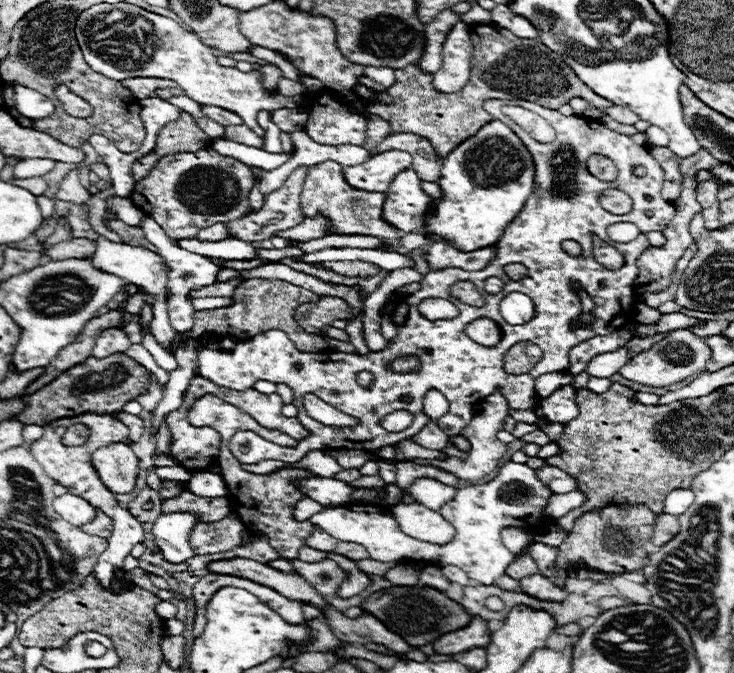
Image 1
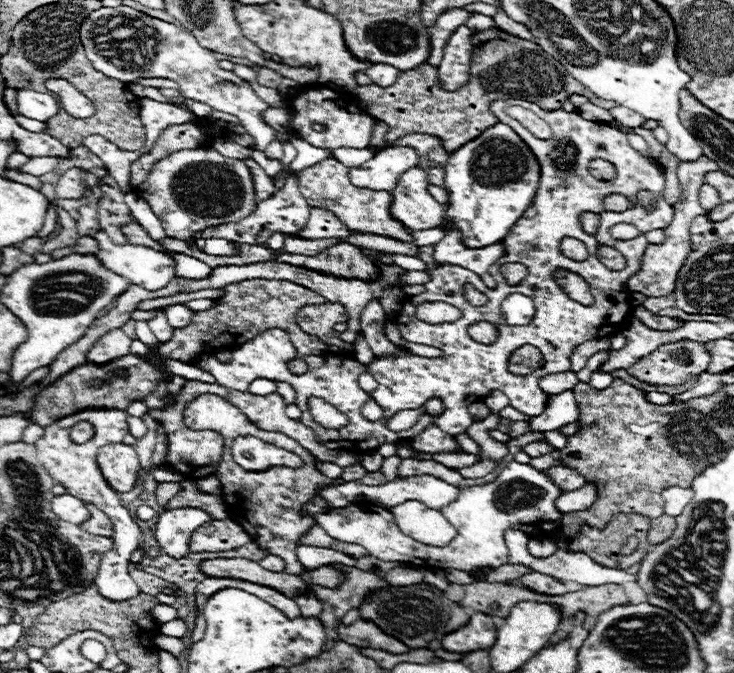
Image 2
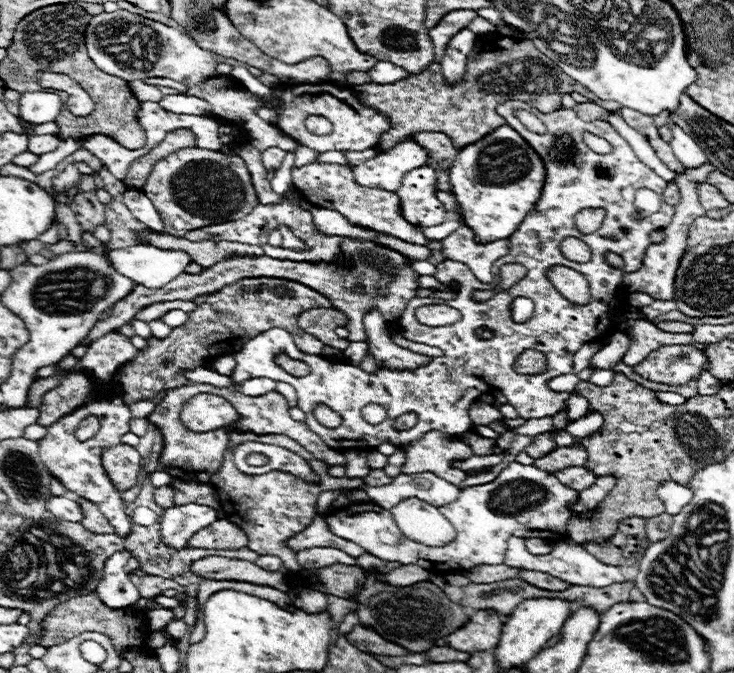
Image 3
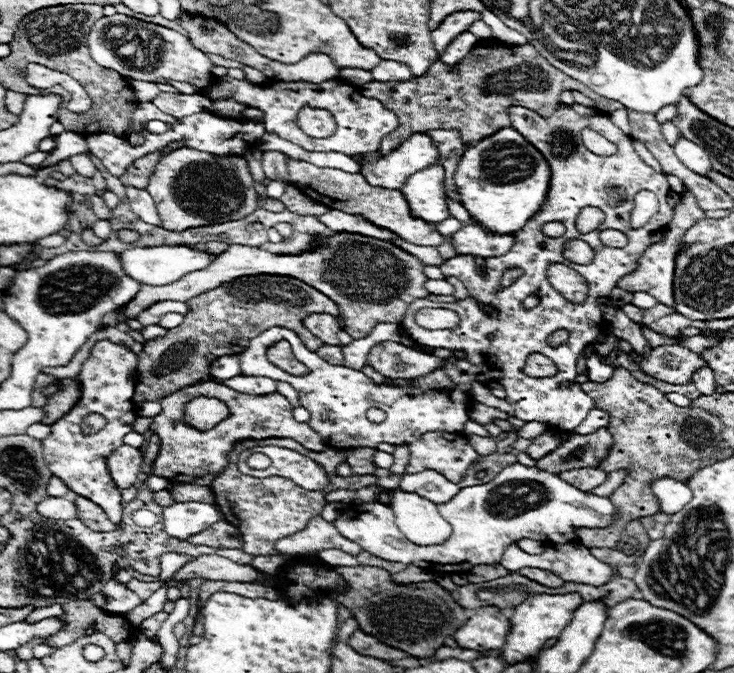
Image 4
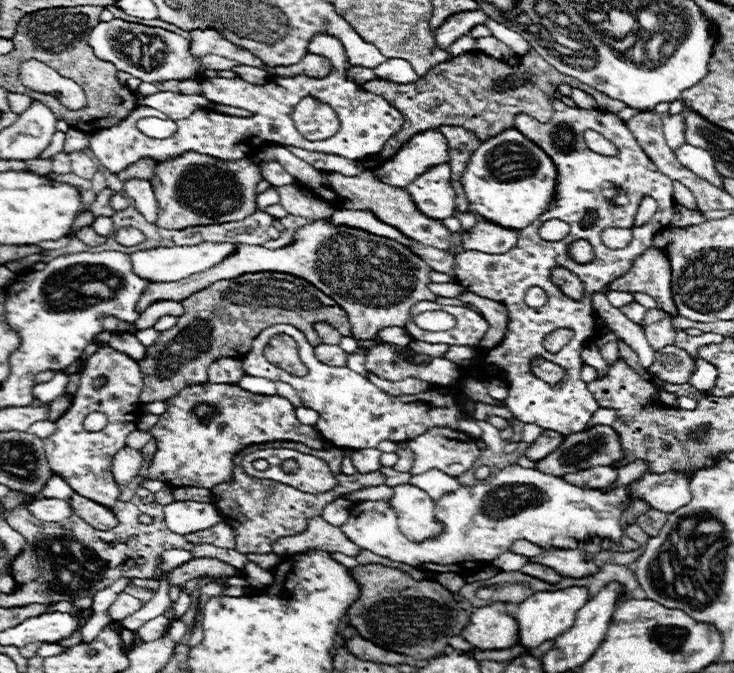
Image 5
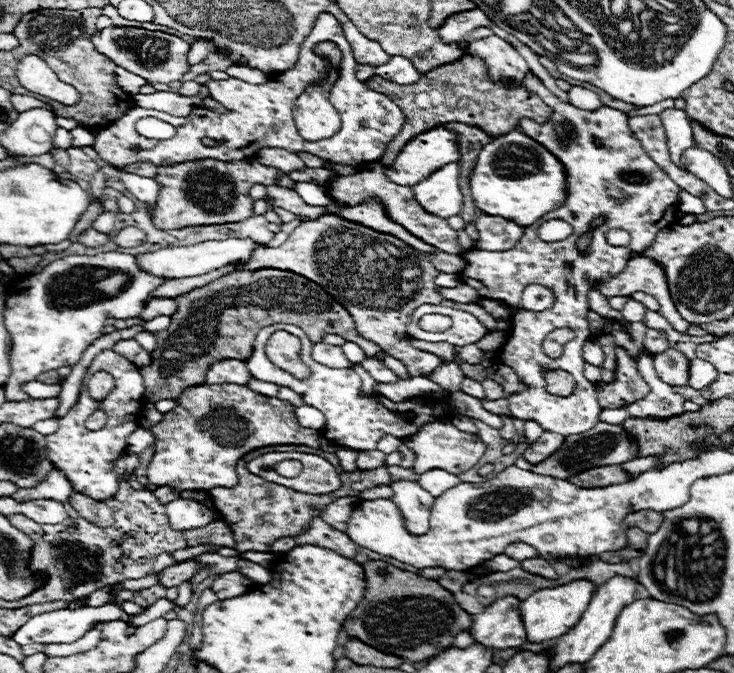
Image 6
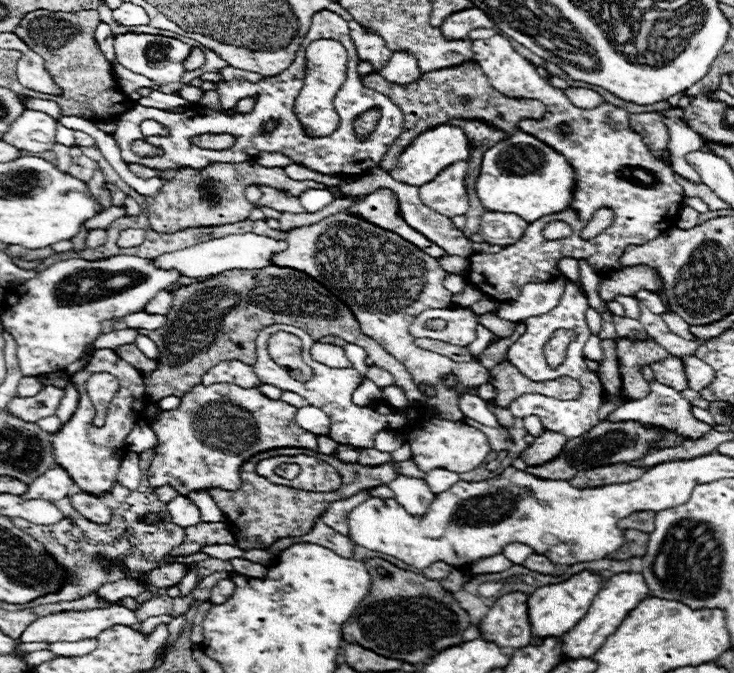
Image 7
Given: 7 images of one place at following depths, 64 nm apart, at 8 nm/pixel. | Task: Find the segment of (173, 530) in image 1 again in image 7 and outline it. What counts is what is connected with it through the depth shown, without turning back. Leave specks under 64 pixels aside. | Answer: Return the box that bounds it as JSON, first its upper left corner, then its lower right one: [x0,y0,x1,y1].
[168,496,200,528]

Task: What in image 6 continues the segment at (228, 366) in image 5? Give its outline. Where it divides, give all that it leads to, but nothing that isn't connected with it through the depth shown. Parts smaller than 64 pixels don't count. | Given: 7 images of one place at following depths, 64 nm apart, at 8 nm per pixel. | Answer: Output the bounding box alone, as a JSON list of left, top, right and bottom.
[206,360,252,386]

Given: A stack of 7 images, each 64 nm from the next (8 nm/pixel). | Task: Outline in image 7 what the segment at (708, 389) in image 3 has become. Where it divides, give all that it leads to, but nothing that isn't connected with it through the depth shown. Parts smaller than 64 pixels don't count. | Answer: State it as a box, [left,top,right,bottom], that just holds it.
[680,356,714,392]

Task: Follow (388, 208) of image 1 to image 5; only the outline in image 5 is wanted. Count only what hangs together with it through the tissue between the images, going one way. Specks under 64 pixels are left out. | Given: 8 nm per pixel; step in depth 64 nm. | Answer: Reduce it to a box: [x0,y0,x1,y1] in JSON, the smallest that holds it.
[406,164,456,220]

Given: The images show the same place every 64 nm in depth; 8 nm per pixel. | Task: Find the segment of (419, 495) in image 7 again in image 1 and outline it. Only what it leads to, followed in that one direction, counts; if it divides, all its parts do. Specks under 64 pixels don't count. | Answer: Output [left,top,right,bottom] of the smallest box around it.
[390,502,456,545]

